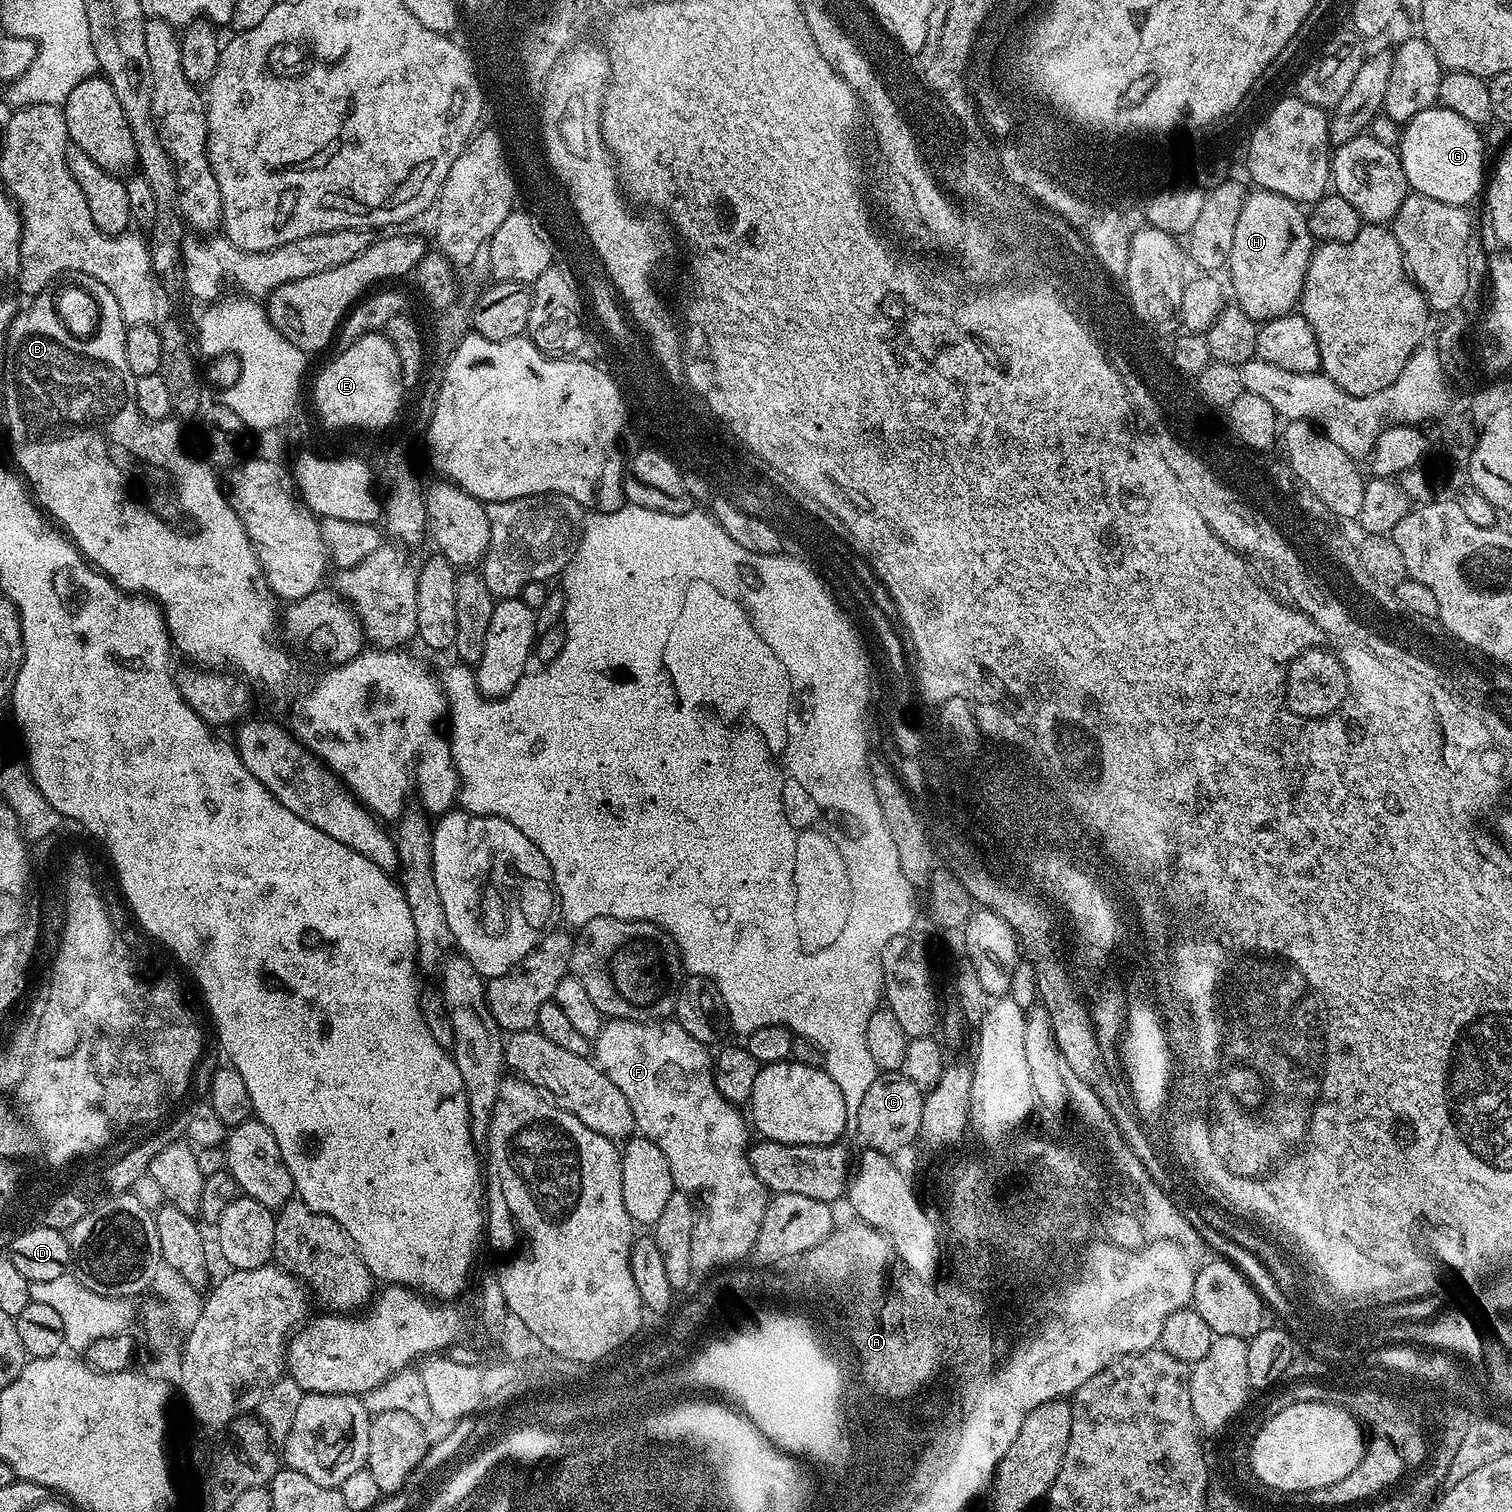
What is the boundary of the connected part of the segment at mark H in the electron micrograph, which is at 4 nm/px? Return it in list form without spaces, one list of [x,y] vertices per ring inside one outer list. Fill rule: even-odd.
[[[1249,191],[1244,197],[1242,214],[1238,214],[1238,226],[1234,226],[1234,246],[1226,265],[1235,303],[1257,322],[1271,317],[1284,302],[1299,305],[1313,251],[1308,217],[1293,197],[1283,192]]]

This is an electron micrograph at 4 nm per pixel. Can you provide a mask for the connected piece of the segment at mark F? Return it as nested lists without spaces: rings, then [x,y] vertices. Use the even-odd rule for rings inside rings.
[[[609,1019],[605,1023],[604,1029],[596,1036],[594,1041],[594,1060],[599,1065],[601,1071],[605,1072],[611,1082],[622,1090],[622,1094],[626,1096],[626,1102],[629,1103],[632,1116],[635,1120],[635,1127],[638,1129],[639,1135],[644,1136],[650,1142],[654,1142],[654,1146],[658,1146],[658,1150],[662,1150],[662,1154],[666,1154],[666,1162],[670,1162],[670,1174],[672,1175],[672,1183],[679,1191],[691,1194],[698,1201],[698,1208],[702,1215],[699,1217],[698,1226],[694,1230],[695,1242],[692,1243],[692,1267],[697,1273],[708,1272],[713,1270],[724,1270],[727,1264],[732,1264],[735,1260],[751,1257],[752,1248],[756,1244],[760,1227],[762,1226],[763,1212],[767,1208],[770,1196],[766,1191],[764,1183],[754,1174],[754,1170],[748,1161],[748,1150],[750,1147],[750,1139],[748,1140],[748,1128],[746,1116],[744,1116],[739,1107],[724,1099],[724,1095],[716,1088],[716,1074],[714,1071],[713,1053],[708,1053],[705,1041],[696,1040],[681,1024],[676,1023],[675,1019],[667,1020],[618,1020]]]

